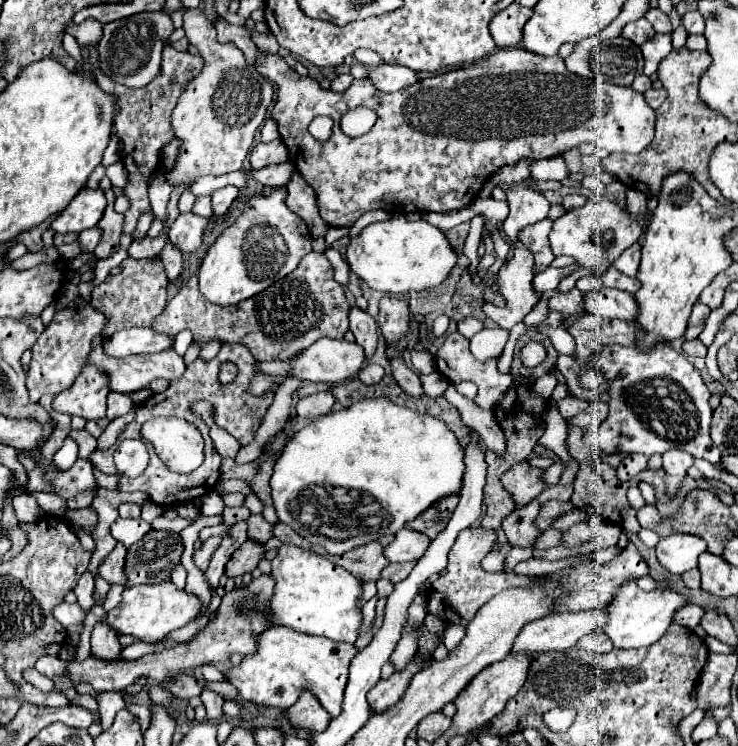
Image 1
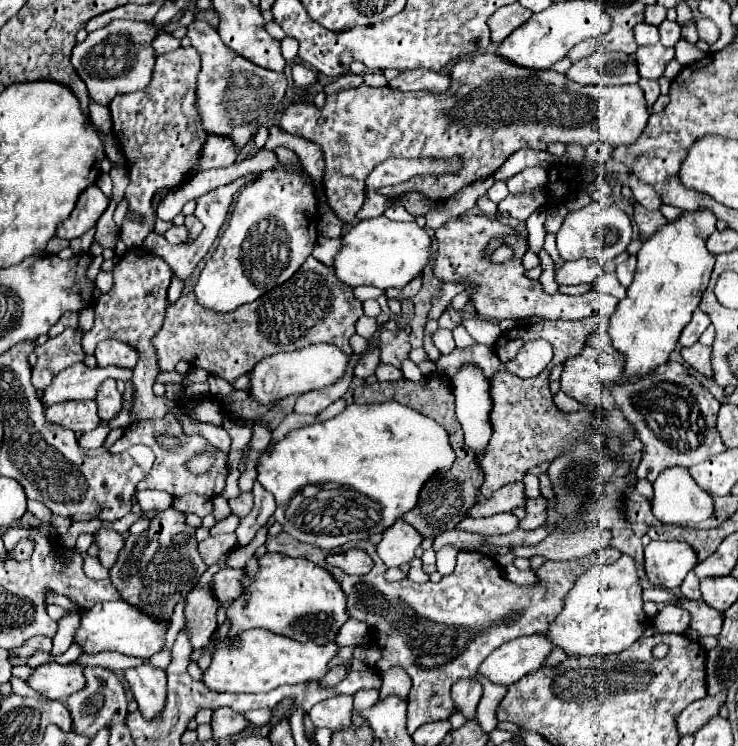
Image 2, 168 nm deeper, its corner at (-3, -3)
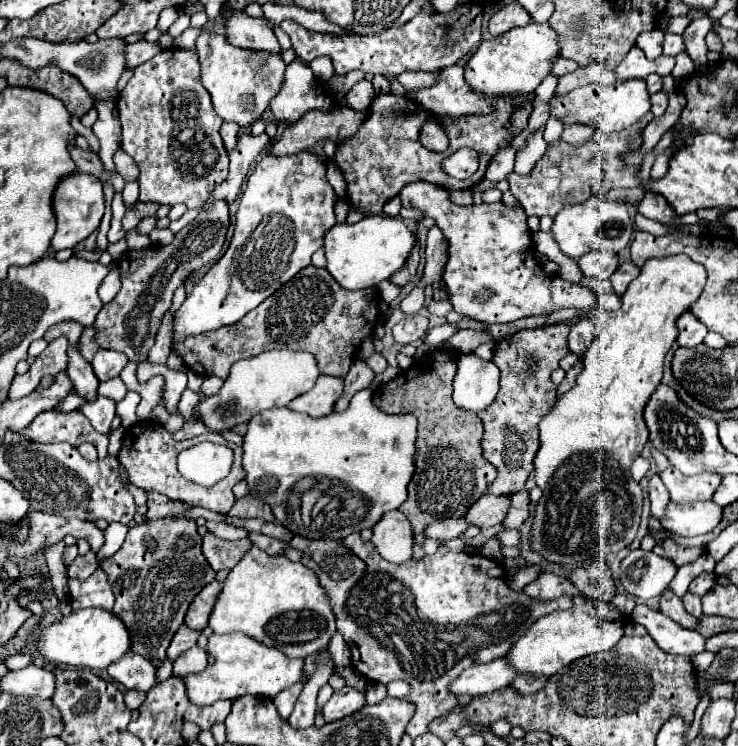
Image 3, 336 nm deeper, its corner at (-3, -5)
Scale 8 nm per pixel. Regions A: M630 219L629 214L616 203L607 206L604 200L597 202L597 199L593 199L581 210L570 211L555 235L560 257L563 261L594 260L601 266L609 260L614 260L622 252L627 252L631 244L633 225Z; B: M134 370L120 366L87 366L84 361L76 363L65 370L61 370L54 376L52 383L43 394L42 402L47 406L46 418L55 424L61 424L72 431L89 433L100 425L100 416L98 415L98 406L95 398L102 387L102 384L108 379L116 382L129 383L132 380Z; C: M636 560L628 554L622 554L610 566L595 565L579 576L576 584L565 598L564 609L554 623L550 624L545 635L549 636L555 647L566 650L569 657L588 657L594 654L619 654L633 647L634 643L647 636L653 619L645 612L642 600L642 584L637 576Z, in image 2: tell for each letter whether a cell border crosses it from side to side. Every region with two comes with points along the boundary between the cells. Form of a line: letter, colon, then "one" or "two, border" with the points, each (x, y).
A: one
B: two, border (94, 399), (67, 399), (47, 406)
C: one

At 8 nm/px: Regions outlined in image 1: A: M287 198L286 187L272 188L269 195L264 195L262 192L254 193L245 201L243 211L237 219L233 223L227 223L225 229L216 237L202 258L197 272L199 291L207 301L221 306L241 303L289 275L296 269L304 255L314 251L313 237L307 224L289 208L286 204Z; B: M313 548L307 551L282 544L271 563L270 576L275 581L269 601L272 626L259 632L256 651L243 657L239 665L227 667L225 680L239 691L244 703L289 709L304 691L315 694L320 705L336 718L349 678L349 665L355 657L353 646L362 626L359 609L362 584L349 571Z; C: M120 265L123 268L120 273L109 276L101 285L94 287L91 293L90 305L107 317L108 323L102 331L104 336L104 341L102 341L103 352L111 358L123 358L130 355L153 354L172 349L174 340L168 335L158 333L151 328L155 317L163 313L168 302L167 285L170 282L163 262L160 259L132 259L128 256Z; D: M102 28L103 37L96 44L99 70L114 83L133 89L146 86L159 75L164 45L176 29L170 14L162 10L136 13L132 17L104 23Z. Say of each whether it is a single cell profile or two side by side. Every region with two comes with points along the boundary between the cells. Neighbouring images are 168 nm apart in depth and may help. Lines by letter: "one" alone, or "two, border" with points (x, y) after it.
A: one
B: two, border (272, 626), (287, 626), (298, 632), (327, 636), (333, 640), (350, 642), (352, 644)
C: two, border (150, 328), (133, 326), (112, 331), (104, 337)
D: one

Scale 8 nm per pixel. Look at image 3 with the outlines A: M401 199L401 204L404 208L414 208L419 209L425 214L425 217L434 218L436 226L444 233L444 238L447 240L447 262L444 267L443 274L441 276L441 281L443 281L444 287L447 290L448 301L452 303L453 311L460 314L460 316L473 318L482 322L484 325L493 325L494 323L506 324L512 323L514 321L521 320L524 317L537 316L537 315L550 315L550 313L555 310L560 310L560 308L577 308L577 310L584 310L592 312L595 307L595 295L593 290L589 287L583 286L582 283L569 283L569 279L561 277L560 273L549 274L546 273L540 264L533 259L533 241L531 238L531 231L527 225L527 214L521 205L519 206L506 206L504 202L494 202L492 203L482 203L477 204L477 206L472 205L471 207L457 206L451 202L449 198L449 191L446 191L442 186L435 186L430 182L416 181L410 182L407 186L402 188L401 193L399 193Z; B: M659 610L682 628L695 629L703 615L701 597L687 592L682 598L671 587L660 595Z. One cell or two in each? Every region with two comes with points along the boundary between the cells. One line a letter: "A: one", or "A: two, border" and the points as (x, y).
A: one
B: two, border (681, 598), (683, 608), (698, 619)

